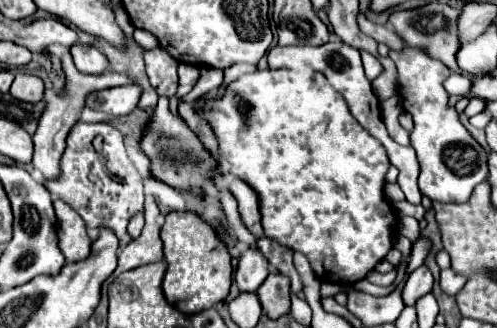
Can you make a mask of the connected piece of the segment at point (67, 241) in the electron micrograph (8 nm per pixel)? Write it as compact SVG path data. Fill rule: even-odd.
M53 201L55 215L57 215L57 235L59 235L59 249L67 263L81 261L91 251L91 239L85 231L83 219L63 201Z

